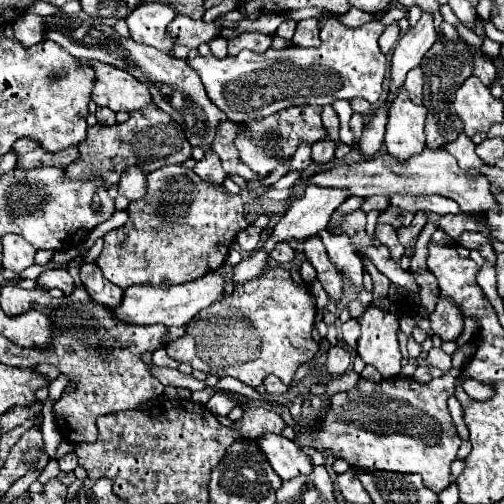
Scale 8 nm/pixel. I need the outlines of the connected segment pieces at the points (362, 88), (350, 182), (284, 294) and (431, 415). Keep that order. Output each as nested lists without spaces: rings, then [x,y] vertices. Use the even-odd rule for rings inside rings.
[[[326,11],[328,15],[320,19],[320,39],[322,45],[318,49],[300,49],[300,47],[286,47],[280,51],[268,49],[262,55],[256,55],[252,51],[240,51],[234,57],[224,57],[224,59],[216,59],[212,57],[212,53],[208,57],[194,57],[188,59],[188,65],[192,65],[196,69],[196,73],[200,75],[206,93],[210,97],[210,101],[226,113],[226,117],[230,121],[240,121],[246,123],[248,119],[260,119],[260,117],[268,117],[272,113],[278,113],[282,109],[288,109],[292,105],[330,105],[336,99],[354,99],[354,97],[362,97],[368,99],[370,103],[378,103],[380,95],[382,95],[382,83],[384,83],[384,75],[386,75],[386,55],[380,51],[378,47],[378,39],[384,33],[386,25],[382,23],[382,19],[374,19],[370,23],[364,23],[362,27],[346,27],[340,21],[338,13]]]
[[[424,149],[420,155],[412,155],[408,161],[402,161],[402,163],[396,157],[392,157],[390,153],[384,153],[384,155],[376,155],[370,159],[356,161],[356,163],[344,163],[336,169],[314,173],[306,179],[300,177],[300,181],[296,181],[292,185],[292,195],[284,203],[292,205],[296,199],[300,199],[308,185],[318,185],[318,187],[326,187],[326,189],[344,189],[350,195],[362,195],[362,197],[372,197],[372,195],[390,197],[394,193],[444,195],[444,197],[456,201],[460,205],[460,211],[470,211],[470,213],[486,213],[486,211],[498,209],[498,201],[490,193],[488,179],[480,177],[480,173],[464,173],[458,167],[456,159],[450,153],[444,153],[440,149],[438,151]]]
[[[274,261],[272,269],[268,269],[264,277],[254,277],[252,281],[246,281],[244,285],[234,289],[234,295],[224,295],[220,301],[216,301],[216,305],[210,305],[208,309],[200,311],[196,315],[196,321],[188,323],[186,335],[166,345],[166,353],[174,361],[190,363],[194,369],[218,377],[236,377],[250,387],[258,387],[266,375],[276,375],[278,379],[282,379],[282,383],[290,385],[296,369],[318,353],[318,343],[312,339],[314,315],[316,303],[312,293],[296,285],[290,273]]]
[[[406,377],[380,383],[360,379],[356,389],[336,393],[330,399],[330,409],[322,415],[322,427],[302,431],[296,437],[296,445],[328,451],[332,457],[342,457],[350,465],[364,469],[420,473],[428,489],[442,493],[454,481],[450,465],[460,447],[460,437],[446,405],[452,395],[454,387],[448,389],[442,377],[424,385]],[[436,381],[438,385],[434,385]]]

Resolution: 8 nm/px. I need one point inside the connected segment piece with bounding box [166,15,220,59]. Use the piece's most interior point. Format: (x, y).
(187, 34)

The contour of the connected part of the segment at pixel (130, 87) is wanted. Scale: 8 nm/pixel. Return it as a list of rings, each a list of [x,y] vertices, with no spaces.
[[[82,59],[82,63],[92,65],[96,71],[96,83],[92,89],[92,101],[96,105],[126,113],[140,111],[148,105],[156,105],[150,95],[150,89],[142,85],[138,79],[134,79],[128,71],[116,69],[114,65],[100,61]]]

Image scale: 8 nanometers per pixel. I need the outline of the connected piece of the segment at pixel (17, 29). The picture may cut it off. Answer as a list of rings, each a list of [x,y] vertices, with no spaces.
[[[24,13],[16,21],[10,23],[10,29],[14,31],[14,37],[22,45],[30,47],[30,45],[36,45],[36,43],[44,41],[44,21],[40,21],[38,15]]]

